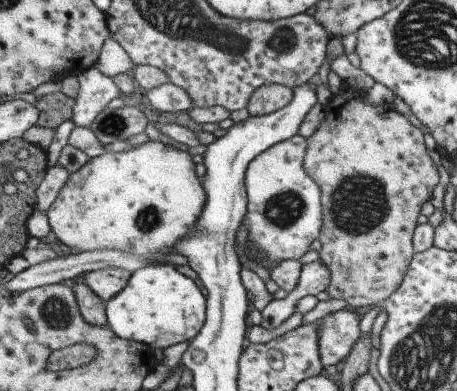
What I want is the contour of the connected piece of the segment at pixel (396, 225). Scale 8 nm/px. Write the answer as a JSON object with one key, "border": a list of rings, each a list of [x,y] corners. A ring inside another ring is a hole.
{"border":[[[344,86],[331,96],[327,104],[322,106],[322,110],[324,113],[323,121],[306,138],[309,140],[309,156],[305,156],[304,166],[309,168],[309,176],[313,176],[313,180],[317,180],[317,184],[321,184],[321,192],[325,192],[325,232],[321,232],[321,240],[319,240],[321,250],[318,252],[319,260],[328,268],[330,273],[330,282],[325,291],[328,292],[330,298],[345,300],[347,305],[352,308],[375,307],[381,305],[403,281],[409,262],[415,254],[412,246],[412,235],[417,226],[416,220],[420,215],[420,207],[425,201],[431,199],[433,188],[438,183],[439,176],[425,150],[421,130],[411,126],[406,118],[401,113],[397,113],[392,106],[368,104],[361,92]]]}

